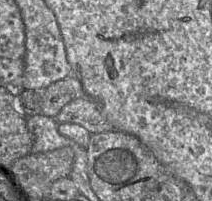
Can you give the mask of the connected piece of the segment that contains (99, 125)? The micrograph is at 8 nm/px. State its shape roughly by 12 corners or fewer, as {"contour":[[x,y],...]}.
{"contour":[[74,98],[55,117],[89,133],[114,130],[89,100]]}

